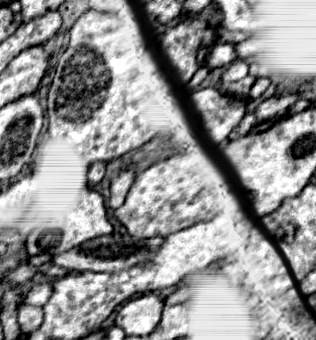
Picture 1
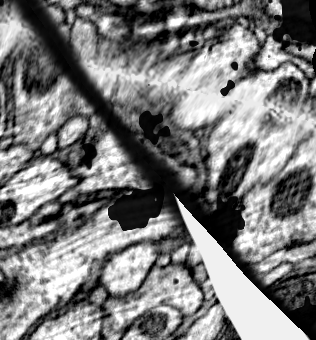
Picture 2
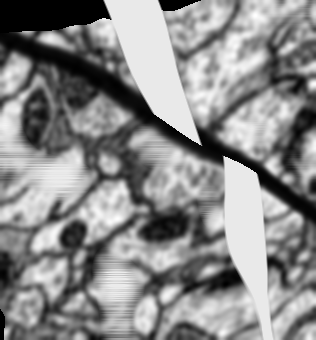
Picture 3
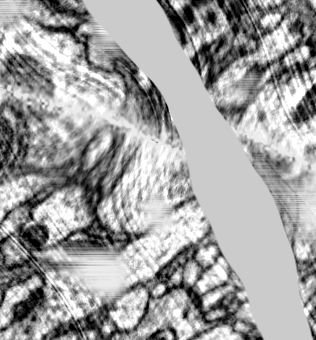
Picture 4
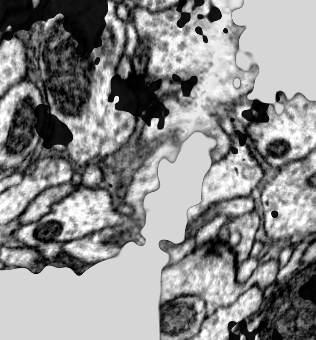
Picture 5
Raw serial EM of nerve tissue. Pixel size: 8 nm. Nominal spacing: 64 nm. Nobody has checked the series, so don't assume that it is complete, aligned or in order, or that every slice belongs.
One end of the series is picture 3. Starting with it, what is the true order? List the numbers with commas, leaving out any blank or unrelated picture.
3, 5, 1, 4, 2

